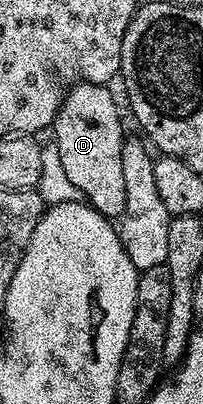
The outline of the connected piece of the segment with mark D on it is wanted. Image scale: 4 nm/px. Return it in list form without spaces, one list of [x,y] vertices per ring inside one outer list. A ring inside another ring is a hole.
[[[78,81],[75,87],[65,92],[62,106],[58,109],[58,116],[54,118],[52,132],[54,131],[53,146],[60,153],[60,165],[64,165],[64,173],[68,173],[68,181],[72,181],[75,192],[90,206],[95,207],[107,219],[117,220],[124,213],[124,172],[120,166],[120,149],[124,132],[122,132],[122,119],[118,116],[118,103],[109,90],[109,86],[101,83],[88,83]]]

